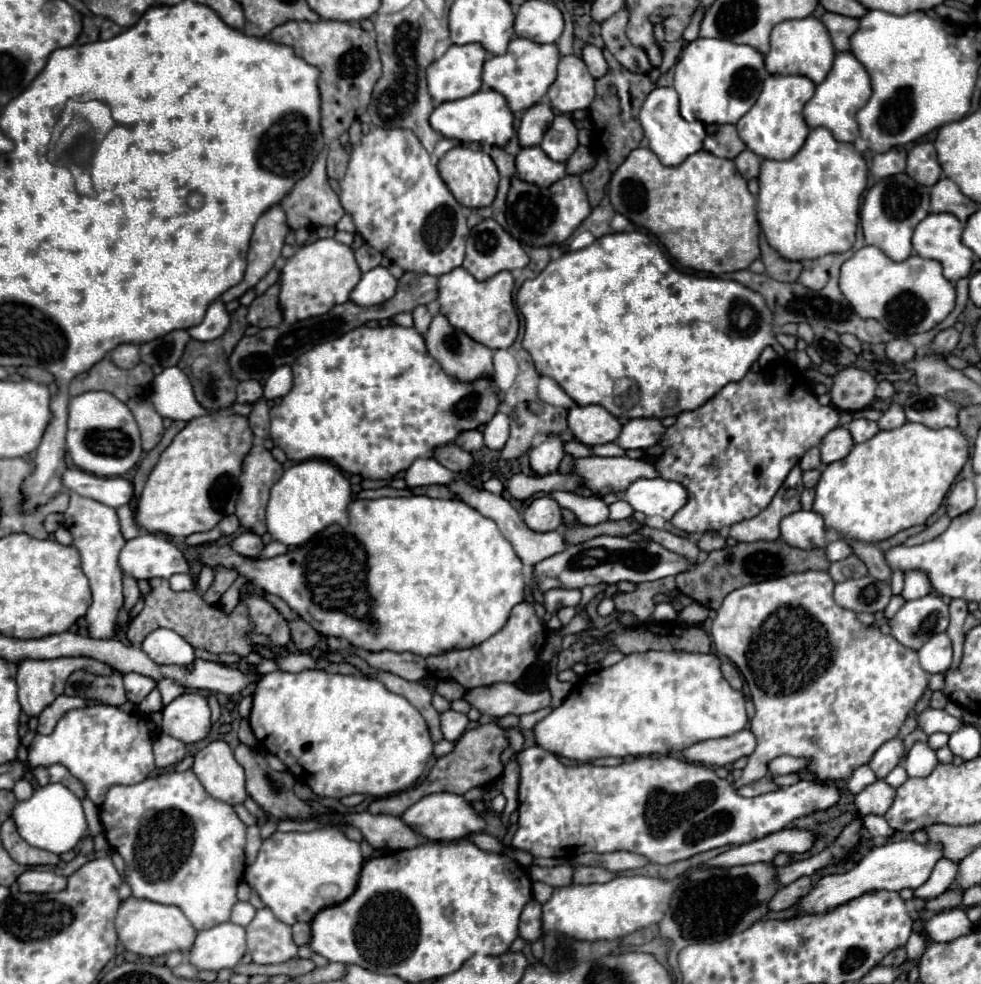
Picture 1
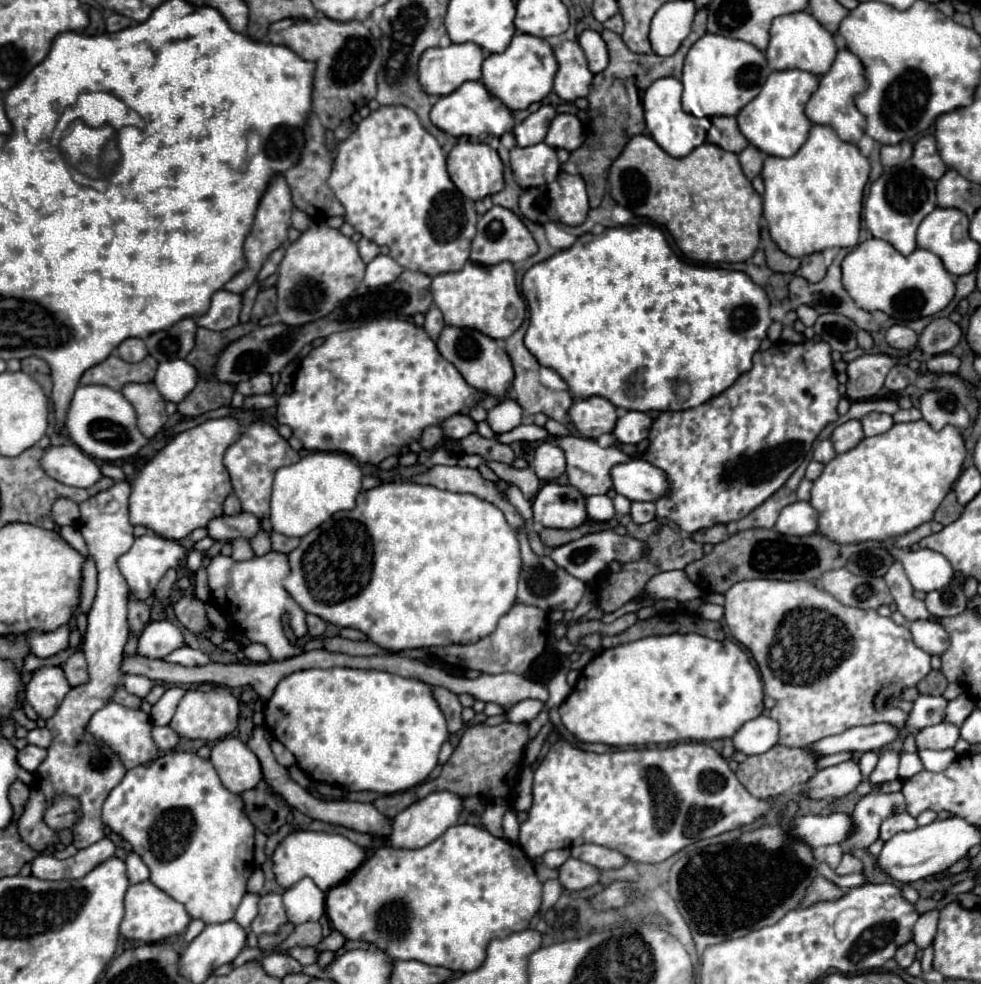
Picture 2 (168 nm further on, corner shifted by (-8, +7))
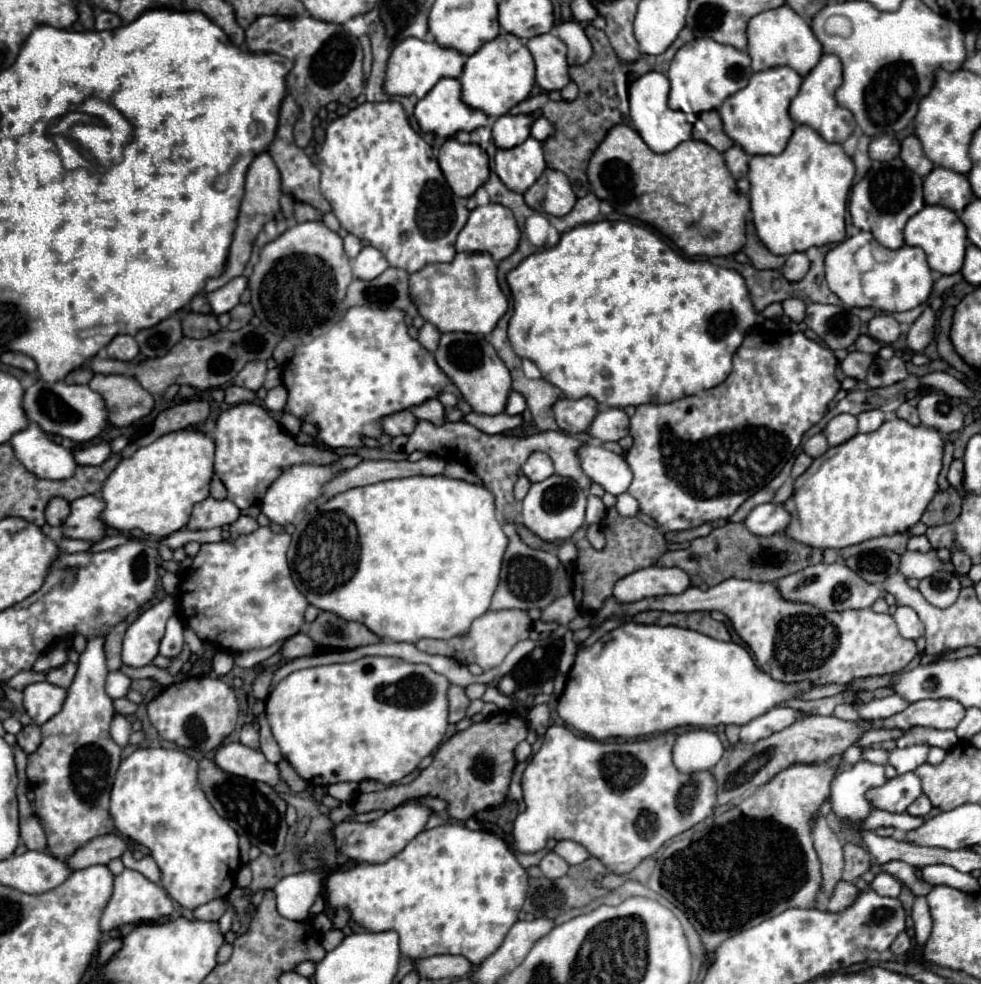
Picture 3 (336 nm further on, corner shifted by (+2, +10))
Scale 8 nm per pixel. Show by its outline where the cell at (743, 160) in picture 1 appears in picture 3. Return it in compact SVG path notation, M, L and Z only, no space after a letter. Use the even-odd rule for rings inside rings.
M735 144L735 146L729 148L727 152L723 152L723 158L725 158L727 168L729 168L729 172L733 174L735 180L747 176L747 170L749 170L749 158L751 158L751 156L749 156L741 146Z

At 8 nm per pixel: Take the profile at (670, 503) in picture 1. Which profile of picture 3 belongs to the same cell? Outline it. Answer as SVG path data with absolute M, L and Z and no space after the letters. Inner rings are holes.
M585 444L579 450L583 472L597 484L605 488L609 494L623 494L629 490L629 482L633 482L633 472L621 454L609 452L603 446Z

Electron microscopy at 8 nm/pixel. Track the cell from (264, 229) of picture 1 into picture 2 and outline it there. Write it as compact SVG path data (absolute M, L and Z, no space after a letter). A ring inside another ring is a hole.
M275 175L273 181L267 185L261 201L259 201L253 227L251 227L251 231L249 231L249 235L245 239L247 267L239 275L235 275L229 283L225 283L223 289L231 291L231 293L243 293L257 279L257 273L263 267L263 263L269 257L269 253L273 249L277 249L279 245L287 243L287 229L291 225L291 209L293 209L293 201L291 201L291 193L289 193L289 187L285 183L285 177L283 175Z

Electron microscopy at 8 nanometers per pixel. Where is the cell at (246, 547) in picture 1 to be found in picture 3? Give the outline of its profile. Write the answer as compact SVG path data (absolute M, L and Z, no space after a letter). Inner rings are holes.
M207 498L207 500L199 502L193 508L191 520L189 520L189 524L185 528L187 530L223 528L223 526L231 526L233 522L237 522L239 516L241 516L241 512L239 512L239 508L233 502Z

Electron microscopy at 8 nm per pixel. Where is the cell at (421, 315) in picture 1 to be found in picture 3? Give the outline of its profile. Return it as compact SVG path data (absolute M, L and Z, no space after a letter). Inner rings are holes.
M425 322L419 330L419 342L429 350L429 352L435 352L437 348L437 342L439 342L439 336L441 332L431 324L431 322Z

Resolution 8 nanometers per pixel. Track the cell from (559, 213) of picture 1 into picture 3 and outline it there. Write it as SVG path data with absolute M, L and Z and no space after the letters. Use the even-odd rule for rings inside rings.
M547 168L543 172L543 176L525 192L525 204L529 208L533 208L537 212L541 212L541 208L543 208L543 212L551 214L551 216L565 216L565 214L569 214L573 210L575 202L577 202L577 196L575 196L567 176L563 172L559 172L559 170L551 170L551 168Z

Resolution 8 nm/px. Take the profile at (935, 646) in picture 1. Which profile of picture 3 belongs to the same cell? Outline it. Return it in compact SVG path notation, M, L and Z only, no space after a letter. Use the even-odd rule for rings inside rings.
M899 606L893 618L895 618L895 622L899 626L899 634L903 638L917 640L917 638L921 638L925 634L925 626L923 626L923 622L919 620L919 616L917 616L917 612L913 608Z

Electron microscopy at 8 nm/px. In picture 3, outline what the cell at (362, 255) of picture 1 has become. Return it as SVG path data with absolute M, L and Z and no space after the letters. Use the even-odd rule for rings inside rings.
M347 234L347 238L345 238L345 252L347 252L347 256L349 258L357 258L361 248L363 248L361 240L357 236L353 236L353 234Z

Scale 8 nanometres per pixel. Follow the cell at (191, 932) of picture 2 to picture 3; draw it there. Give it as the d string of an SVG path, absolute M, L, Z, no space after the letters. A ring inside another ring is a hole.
M213 900L205 906L199 906L193 910L193 916L197 920L219 920L221 914L225 912L225 900Z

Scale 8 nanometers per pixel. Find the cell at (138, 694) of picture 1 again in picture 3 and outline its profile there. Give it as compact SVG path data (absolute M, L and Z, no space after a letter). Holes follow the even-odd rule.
M119 670L109 672L109 676L107 676L107 694L113 700L115 698L121 698L121 696L127 696L129 690L131 690L131 678L129 676L125 676Z

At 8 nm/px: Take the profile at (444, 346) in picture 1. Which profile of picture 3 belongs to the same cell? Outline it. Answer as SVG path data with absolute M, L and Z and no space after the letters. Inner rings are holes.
M451 332L441 334L439 346L433 352L437 366L453 380L453 384L461 390L463 398L473 406L479 414L501 414L505 410L505 402L511 390L511 376L507 366L501 362L493 346L481 336Z

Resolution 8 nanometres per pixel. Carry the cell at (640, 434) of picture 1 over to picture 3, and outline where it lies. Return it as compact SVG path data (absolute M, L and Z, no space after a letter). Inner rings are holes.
M603 408L591 422L589 434L603 442L617 442L629 434L629 416L621 408Z

